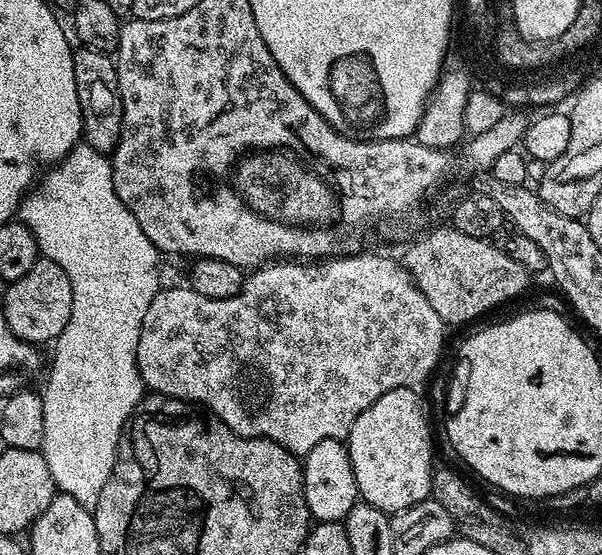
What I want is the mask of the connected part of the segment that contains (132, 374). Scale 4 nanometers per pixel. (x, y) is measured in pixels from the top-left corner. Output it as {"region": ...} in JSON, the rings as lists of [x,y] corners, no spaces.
{"region":[[[83,142],[71,148],[58,166],[39,177],[35,187],[20,201],[18,219],[34,234],[41,257],[58,262],[66,270],[66,278],[70,278],[70,290],[74,294],[70,322],[66,322],[66,330],[54,341],[56,353],[52,356],[52,369],[42,387],[42,451],[57,489],[83,508],[92,510],[98,494],[102,494],[102,486],[106,486],[106,478],[112,473],[120,434],[146,395],[136,365],[136,351],[138,334],[142,334],[142,318],[146,318],[150,302],[154,302],[162,287],[160,272],[156,269],[162,256],[150,238],[142,234],[138,218],[122,206],[114,190],[111,159]]]}

